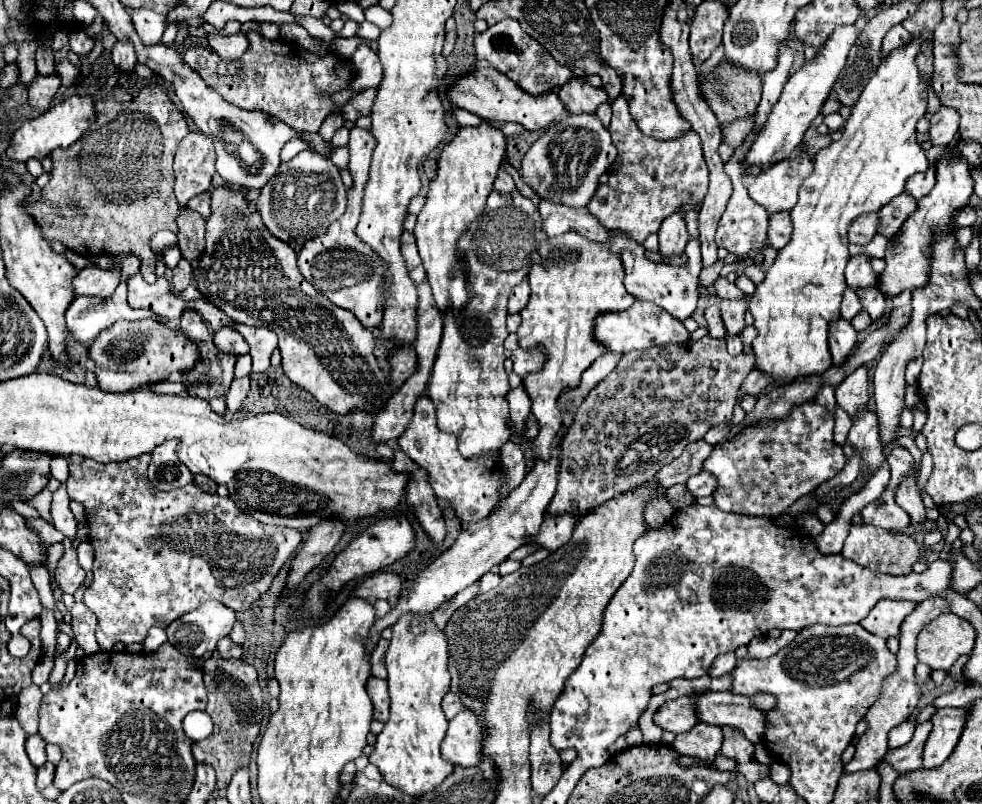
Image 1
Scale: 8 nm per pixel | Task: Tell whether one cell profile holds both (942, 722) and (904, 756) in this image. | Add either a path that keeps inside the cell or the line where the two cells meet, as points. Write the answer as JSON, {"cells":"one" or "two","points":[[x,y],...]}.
{"cells":"two","points":[[922,768],[922,756],[925,741],[927,741],[929,733],[932,732],[932,721],[930,720]]}

